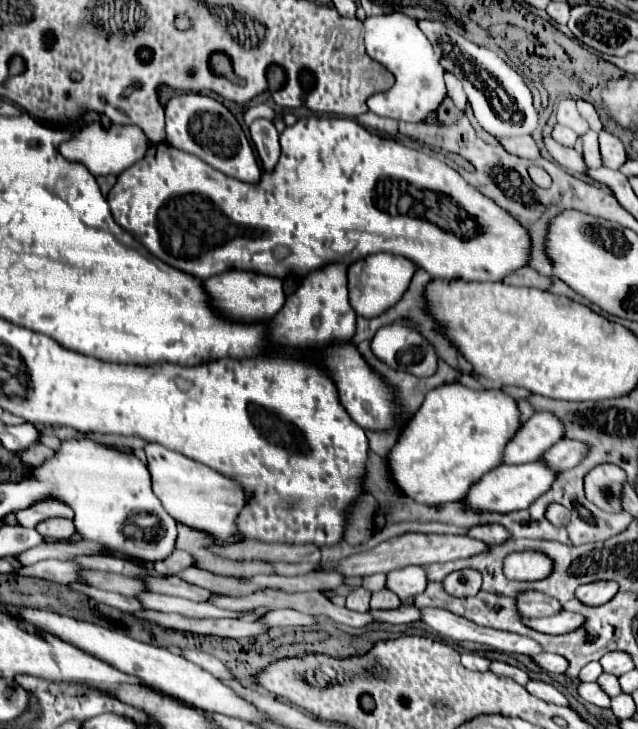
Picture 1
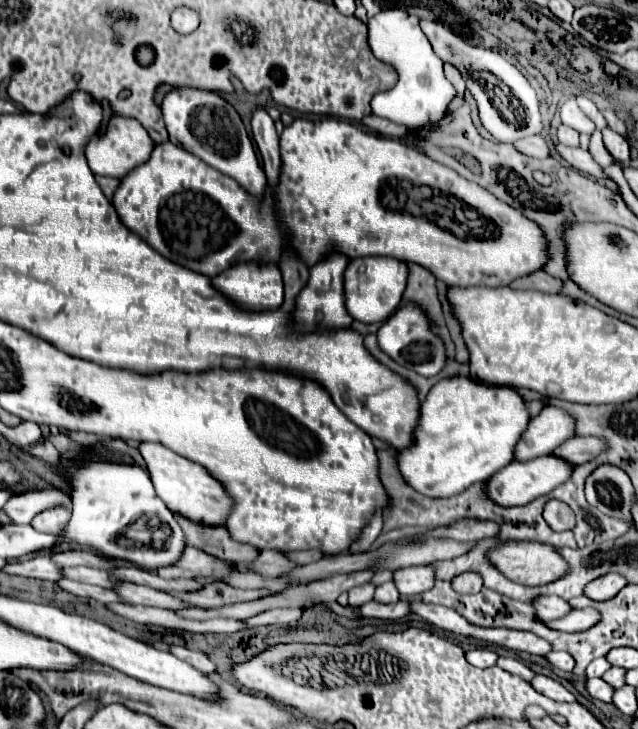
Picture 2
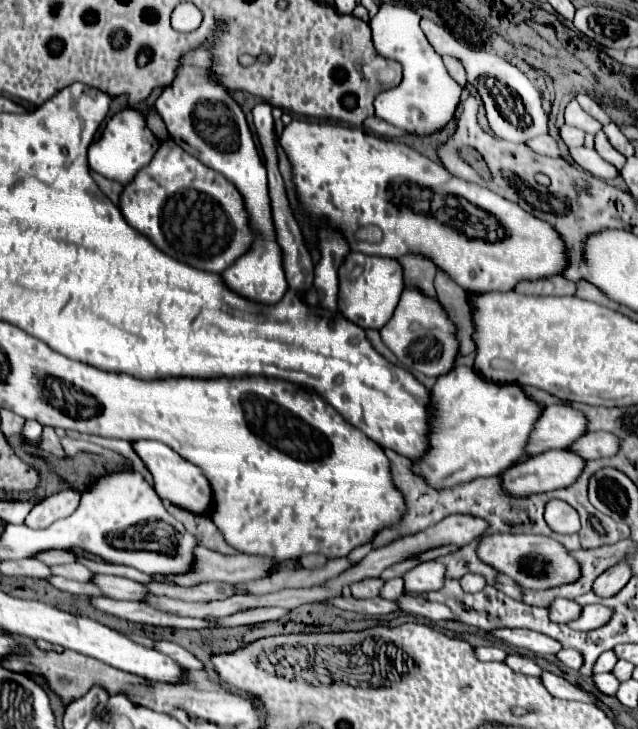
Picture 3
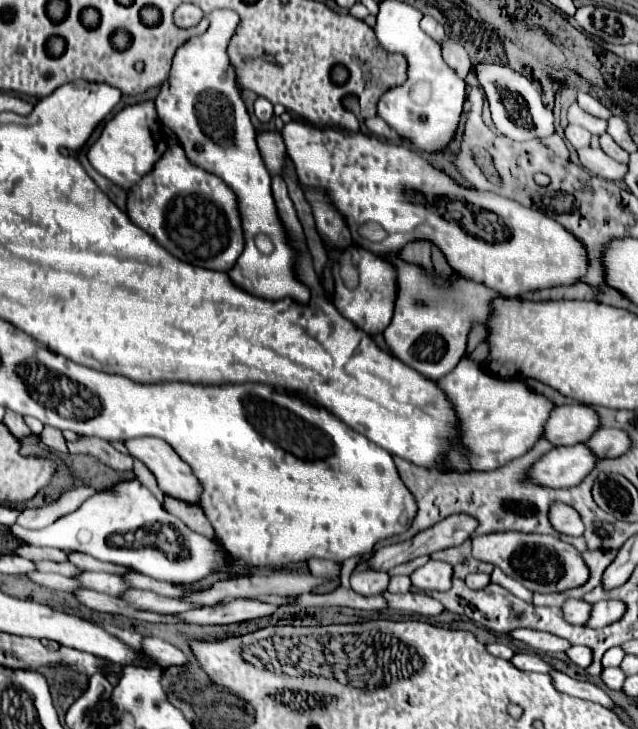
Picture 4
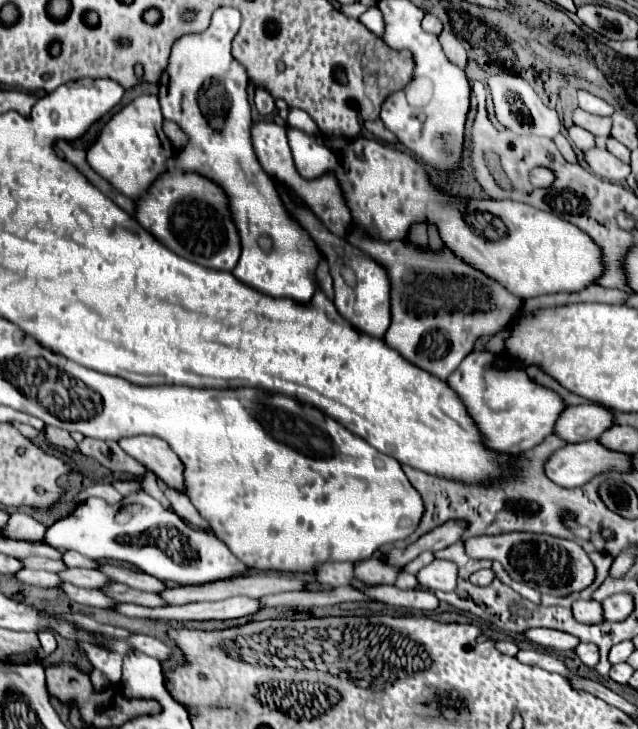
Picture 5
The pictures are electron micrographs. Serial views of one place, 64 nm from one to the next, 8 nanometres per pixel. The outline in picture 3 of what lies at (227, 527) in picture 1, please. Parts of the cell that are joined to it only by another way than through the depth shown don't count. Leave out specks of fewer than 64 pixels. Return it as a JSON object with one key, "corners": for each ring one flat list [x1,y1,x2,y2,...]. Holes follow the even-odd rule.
{"corners":[[136,440,136,442,132,442,132,448,142,458,142,462,150,470,150,474,154,476,154,490,162,500,180,504,180,506,188,508,190,512,204,512,204,514,210,512,208,502,212,502,212,492,210,492,208,480,202,476,200,468,196,468,188,460,180,458,172,448,168,448,164,442,158,442,158,440]]}

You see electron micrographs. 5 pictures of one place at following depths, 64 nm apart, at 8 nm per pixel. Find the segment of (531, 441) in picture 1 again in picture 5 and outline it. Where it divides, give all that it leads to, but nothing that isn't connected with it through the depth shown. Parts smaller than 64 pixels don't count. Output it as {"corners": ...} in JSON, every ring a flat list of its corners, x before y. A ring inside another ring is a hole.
{"corners":[[602,404,568,406,556,422,556,434,566,442,596,440,616,424,614,418,614,412,606,410]]}

